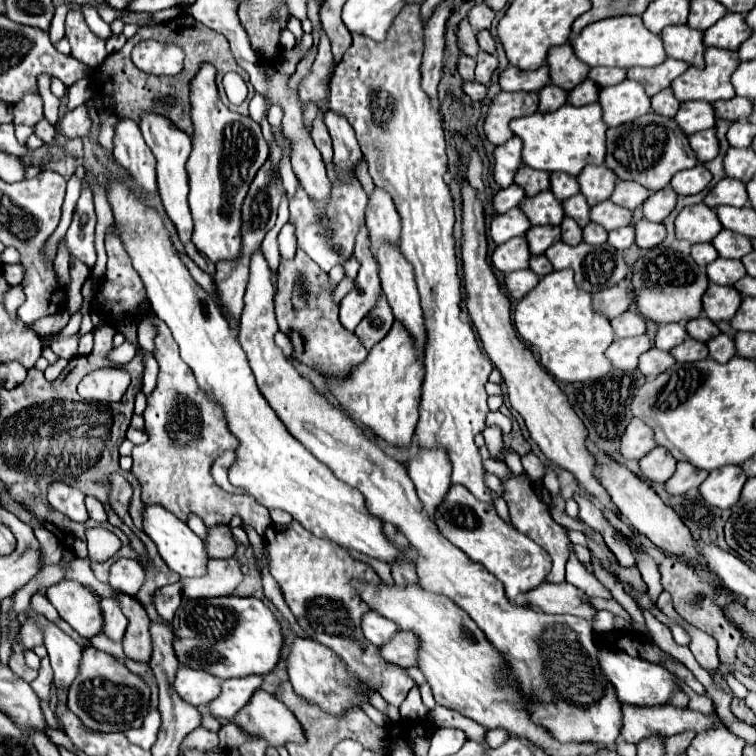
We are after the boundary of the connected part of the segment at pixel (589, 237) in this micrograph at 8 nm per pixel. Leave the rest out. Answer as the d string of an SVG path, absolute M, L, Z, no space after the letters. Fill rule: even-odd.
M589 223L583 229L583 241L589 243L589 245L601 245L601 243L607 241L607 231L597 223Z

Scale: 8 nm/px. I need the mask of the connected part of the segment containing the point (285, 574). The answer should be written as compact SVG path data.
M297 521L285 527L271 525L265 533L265 543L269 547L271 575L275 577L283 599L295 615L299 627L311 639L329 641L325 645L329 645L329 649L343 657L345 665L353 673L357 673L361 679L375 681L381 697L389 705L401 707L415 681L407 675L407 669L399 669L399 665L389 665L389 661L381 661L377 647L373 647L371 641L365 639L361 631L361 617L369 611L369 605L365 605L359 591L351 585L351 581L355 579L375 585L381 583L373 567L357 561L343 547L311 535Z

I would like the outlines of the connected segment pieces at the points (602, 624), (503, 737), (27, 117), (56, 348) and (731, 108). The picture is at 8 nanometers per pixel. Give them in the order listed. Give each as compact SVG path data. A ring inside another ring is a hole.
M599 611L597 613L597 617L593 619L593 629L597 631L597 633L607 633L607 631L611 631L613 629L613 613L611 611Z
M491 729L491 731L485 733L485 743L487 743L489 747L499 747L499 745L505 743L507 739L509 739L509 735L507 735L507 731L503 731L503 729Z
M27 93L15 107L15 119L13 123L19 125L37 125L41 119L43 119L43 101L41 101L41 95L35 95L35 93Z
M75 333L75 335L71 335L71 337L59 337L59 339L55 339L49 347L53 349L55 355L59 355L59 357L63 357L63 359L73 359L73 357L77 355L79 339L81 339L79 333Z
M733 97L729 101L715 101L713 105L715 115L719 119L727 119L727 121L739 121L739 119L747 119L749 113L753 111L753 103L745 97Z

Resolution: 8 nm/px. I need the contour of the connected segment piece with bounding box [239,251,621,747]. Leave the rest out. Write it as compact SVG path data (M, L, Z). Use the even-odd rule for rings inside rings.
M261 251L253 253L251 257L251 275L249 275L249 285L245 293L245 307L241 313L241 325L239 325L239 343L243 351L247 353L249 365L255 373L257 387L267 399L267 403L273 407L273 411L279 415L279 419L285 423L289 433L299 439L319 461L323 461L335 477L345 481L347 485L359 489L369 505L369 511L377 515L385 523L395 523L405 537L409 539L411 545L421 553L421 559L417 563L417 575L419 575L419 585L427 591L441 593L449 597L457 607L465 609L471 619L483 629L487 639L501 651L503 657L507 657L507 663L511 665L513 675L523 687L523 693L531 697L531 715L537 725L543 725L547 731L553 733L555 739L559 741L593 741L605 747L611 747L615 739L621 733L621 703L617 701L617 693L609 681L605 681L599 661L597 661L597 645L593 641L591 633L591 621L583 621L581 617L573 615L550 615L539 610L525 607L525 605L513 605L503 591L501 581L491 575L483 565L477 565L475 561L469 561L461 549L457 549L451 541L445 541L441 537L437 525L433 525L431 517L423 509L413 481L407 475L407 469L397 463L395 459L387 457L375 443L371 443L361 429L339 409L335 409L325 397L321 397L313 385L303 379L297 369L293 367L291 361L281 353L281 349L275 345L273 335L277 333L277 319L275 319L275 305L273 305L273 285L271 285L271 271L261 255Z

